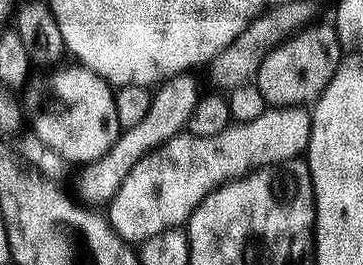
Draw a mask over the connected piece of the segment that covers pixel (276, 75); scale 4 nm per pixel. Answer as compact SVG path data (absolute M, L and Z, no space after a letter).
M311 24L291 34L264 60L258 69L256 84L264 92L264 100L274 108L279 106L309 107L328 88L336 68L342 63L344 51L338 42L333 25Z

